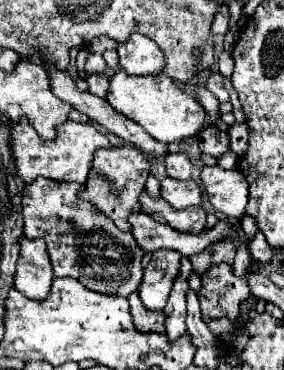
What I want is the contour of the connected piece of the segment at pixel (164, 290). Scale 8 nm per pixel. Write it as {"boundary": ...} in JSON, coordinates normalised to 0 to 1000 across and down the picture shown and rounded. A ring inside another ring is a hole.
{"boundary":[[[553,676],[525,719],[511,724],[504,762],[489,773],[489,805],[518,838],[574,838],[609,778],[609,757],[637,719],[637,686],[623,676]]]}

